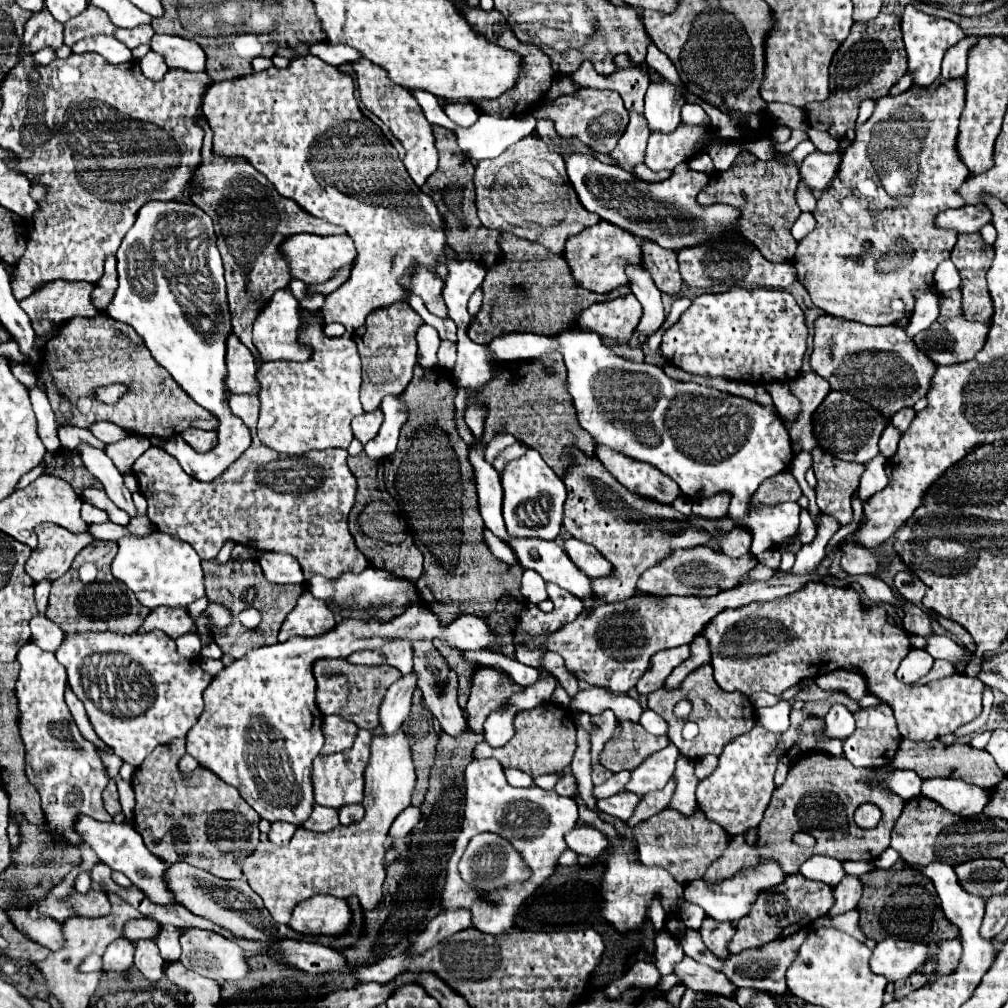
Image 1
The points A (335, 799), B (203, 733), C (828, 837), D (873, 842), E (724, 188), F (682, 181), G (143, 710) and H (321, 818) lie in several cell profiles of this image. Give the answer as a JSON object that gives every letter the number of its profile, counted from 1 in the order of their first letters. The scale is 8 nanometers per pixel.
{"A":1,"B":2,"C":3,"D":3,"E":4,"F":5,"G":6,"H":7}

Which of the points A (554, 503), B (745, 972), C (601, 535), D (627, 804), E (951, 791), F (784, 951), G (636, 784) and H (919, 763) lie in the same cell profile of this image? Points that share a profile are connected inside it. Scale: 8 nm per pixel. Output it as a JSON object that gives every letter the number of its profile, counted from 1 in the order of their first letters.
{"A":1,"B":2,"C":3,"D":4,"E":5,"F":2,"G":6,"H":7}

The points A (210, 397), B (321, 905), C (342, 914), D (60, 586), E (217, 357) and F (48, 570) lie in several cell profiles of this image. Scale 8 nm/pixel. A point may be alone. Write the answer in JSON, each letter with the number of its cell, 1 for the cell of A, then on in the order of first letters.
{"A":1,"B":2,"C":2,"D":3,"E":1,"F":4}

